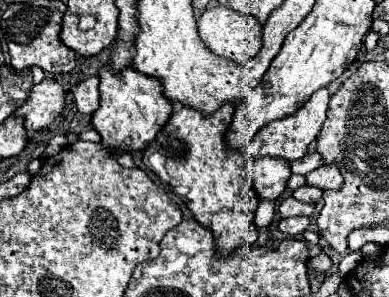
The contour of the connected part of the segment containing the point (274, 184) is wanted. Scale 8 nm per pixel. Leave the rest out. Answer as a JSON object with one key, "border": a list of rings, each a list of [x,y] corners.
{"border":[[[263,157],[249,167],[249,179],[253,181],[253,189],[257,197],[265,201],[277,201],[283,195],[289,177],[289,163],[283,163],[283,159]]]}

